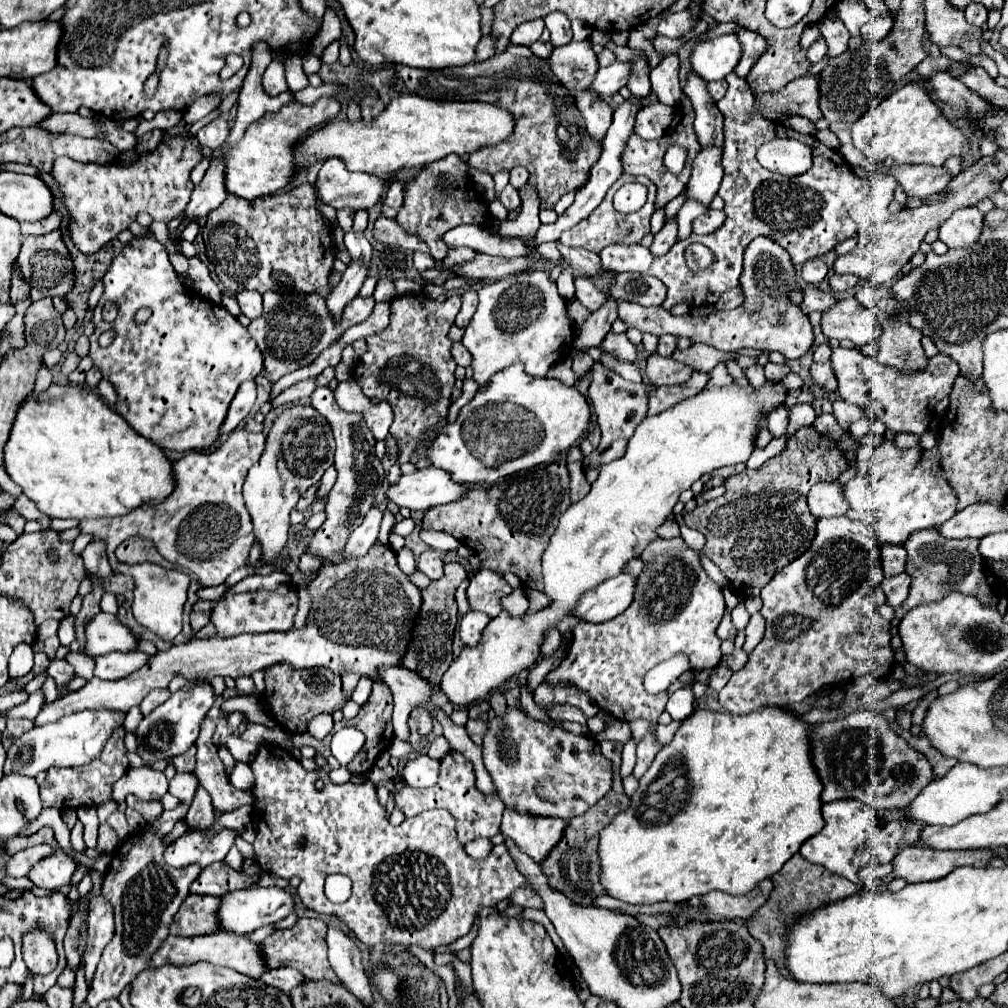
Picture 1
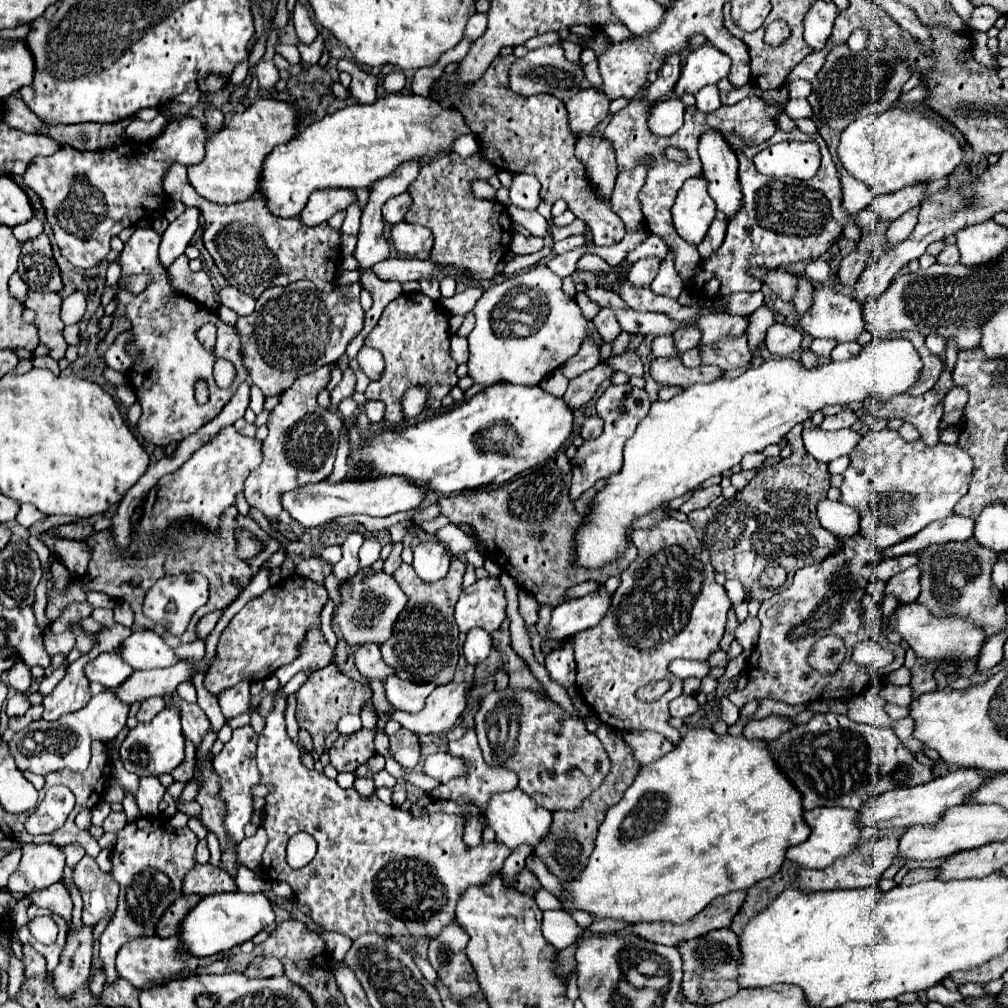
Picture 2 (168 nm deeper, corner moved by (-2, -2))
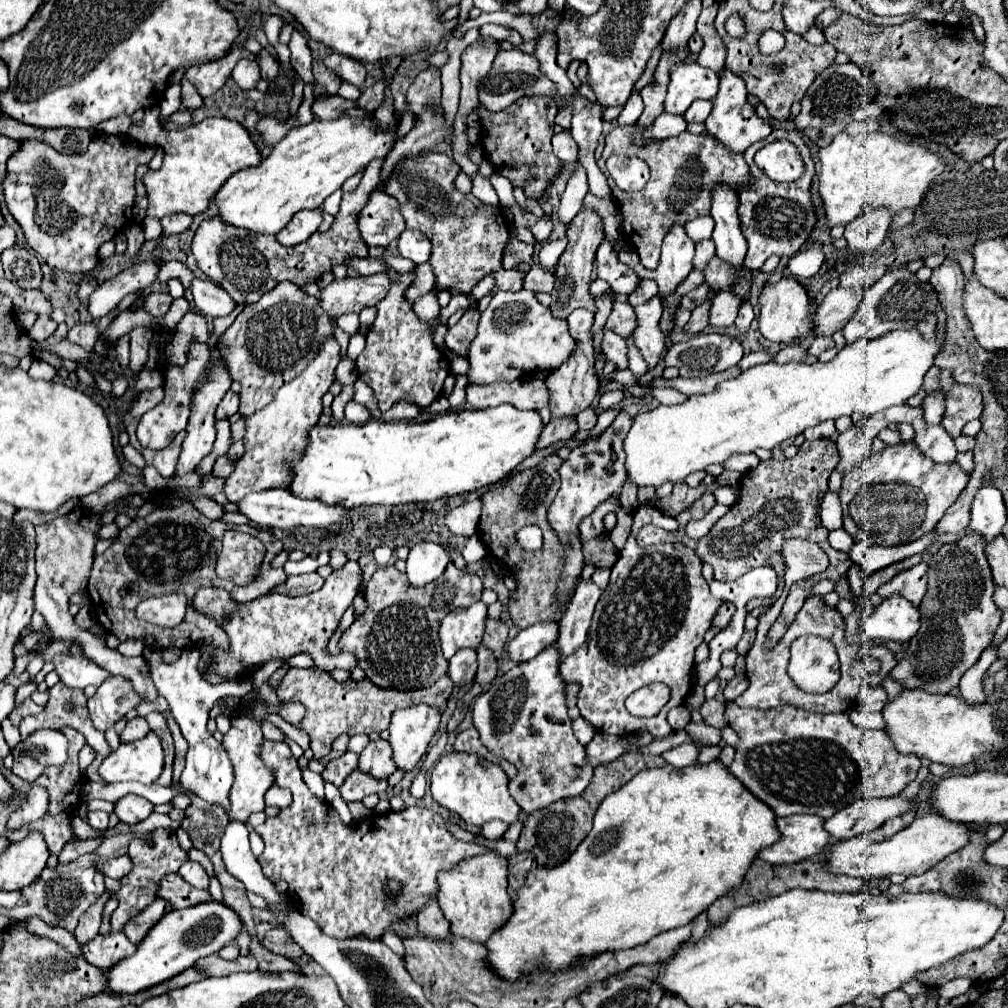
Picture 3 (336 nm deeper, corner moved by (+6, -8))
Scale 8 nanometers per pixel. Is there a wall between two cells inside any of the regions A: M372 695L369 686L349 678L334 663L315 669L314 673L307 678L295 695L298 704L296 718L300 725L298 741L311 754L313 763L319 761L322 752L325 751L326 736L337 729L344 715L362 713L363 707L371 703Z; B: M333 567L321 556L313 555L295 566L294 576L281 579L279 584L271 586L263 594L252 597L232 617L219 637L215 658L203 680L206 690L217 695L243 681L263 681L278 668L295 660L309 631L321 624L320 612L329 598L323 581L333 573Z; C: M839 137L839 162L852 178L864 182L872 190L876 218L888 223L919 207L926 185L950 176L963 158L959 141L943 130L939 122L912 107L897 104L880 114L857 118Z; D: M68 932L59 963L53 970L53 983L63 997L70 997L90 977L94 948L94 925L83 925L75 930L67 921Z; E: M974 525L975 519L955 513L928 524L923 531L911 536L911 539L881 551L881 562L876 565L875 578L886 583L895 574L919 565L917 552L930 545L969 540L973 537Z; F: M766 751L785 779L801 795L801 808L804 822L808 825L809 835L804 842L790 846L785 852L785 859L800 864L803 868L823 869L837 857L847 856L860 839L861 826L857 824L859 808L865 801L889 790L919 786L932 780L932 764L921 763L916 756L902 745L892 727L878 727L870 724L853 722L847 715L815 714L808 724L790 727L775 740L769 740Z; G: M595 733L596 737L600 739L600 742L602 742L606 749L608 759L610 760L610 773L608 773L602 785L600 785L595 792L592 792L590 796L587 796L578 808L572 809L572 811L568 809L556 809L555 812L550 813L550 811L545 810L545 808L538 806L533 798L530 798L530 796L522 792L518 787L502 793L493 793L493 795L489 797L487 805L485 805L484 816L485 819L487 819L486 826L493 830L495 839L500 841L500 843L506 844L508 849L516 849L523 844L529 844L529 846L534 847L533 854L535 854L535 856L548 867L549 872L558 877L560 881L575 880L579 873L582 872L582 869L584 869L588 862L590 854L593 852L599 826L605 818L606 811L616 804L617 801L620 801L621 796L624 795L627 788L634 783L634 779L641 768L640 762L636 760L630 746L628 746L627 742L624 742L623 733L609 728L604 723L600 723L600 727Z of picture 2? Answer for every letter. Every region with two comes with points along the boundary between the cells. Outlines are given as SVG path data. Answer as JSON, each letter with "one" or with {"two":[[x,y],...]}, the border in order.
{"A":{"two":[[300,728],[302,727],[307,731],[313,741],[313,750],[319,756]]},"B":{"two":[[295,575],[313,579],[322,586]]},"C":{"two":[[925,185],[906,186],[890,191],[887,194],[875,196]]},"D":"one","E":{"two":[[916,553],[889,556],[881,559]]},"F":{"two":[[804,811],[818,806],[840,806],[853,808],[856,811]]},"G":{"two":[[552,813],[547,833],[535,847]]}}

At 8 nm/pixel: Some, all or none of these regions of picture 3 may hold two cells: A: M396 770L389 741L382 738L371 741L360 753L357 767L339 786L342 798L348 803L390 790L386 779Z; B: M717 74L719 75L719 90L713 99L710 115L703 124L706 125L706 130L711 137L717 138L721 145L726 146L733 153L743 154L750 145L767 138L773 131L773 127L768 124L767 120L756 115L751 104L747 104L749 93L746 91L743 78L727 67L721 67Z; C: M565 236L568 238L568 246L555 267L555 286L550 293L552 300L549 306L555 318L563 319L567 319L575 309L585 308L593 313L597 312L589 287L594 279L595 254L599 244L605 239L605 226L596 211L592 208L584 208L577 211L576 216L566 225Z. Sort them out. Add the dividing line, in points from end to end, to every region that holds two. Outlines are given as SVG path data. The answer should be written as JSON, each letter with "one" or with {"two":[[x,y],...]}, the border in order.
{"A":{"two":[[356,767],[375,777],[385,779]]},"B":"one","C":"one"}

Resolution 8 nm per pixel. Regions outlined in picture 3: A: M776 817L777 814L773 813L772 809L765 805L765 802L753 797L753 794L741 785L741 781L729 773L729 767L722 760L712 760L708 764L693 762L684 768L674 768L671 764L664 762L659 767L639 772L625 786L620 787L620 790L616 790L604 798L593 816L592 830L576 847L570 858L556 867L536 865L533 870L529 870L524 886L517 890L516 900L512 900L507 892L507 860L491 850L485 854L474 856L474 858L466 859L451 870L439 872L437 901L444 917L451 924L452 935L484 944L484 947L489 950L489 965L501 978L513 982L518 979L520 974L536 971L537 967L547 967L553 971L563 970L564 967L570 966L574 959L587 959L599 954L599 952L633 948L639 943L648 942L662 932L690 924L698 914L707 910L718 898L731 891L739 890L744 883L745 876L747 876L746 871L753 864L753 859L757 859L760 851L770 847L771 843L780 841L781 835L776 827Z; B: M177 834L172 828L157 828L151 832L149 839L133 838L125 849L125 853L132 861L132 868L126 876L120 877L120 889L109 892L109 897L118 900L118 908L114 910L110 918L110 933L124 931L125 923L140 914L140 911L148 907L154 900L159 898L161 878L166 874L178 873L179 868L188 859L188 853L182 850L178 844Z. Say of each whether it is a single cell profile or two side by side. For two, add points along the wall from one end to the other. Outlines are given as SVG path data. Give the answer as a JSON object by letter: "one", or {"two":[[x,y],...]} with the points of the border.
{"A":{"two":[[513,900],[511,915],[484,944]]},"B":"one"}

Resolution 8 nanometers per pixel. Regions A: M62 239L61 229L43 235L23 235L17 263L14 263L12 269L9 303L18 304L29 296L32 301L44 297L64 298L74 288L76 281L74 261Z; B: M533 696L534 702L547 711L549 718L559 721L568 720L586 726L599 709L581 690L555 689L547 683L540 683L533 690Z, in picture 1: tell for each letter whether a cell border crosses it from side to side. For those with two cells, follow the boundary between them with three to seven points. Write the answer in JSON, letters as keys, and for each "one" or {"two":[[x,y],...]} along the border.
{"A":{"two":[[17,263],[21,275],[29,286],[30,295]]},"B":{"two":[[547,711],[553,705],[567,703],[577,707],[589,718]]}}

